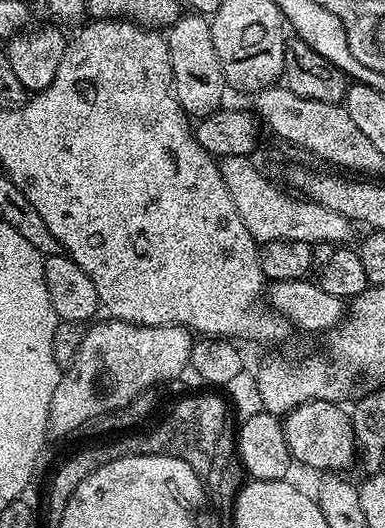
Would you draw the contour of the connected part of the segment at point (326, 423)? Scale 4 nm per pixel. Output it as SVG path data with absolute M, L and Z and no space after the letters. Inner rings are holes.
M310 400L287 413L283 420L285 442L291 451L292 461L307 468L320 468L320 473L335 474L357 460L357 445L351 413L342 403L333 400Z

